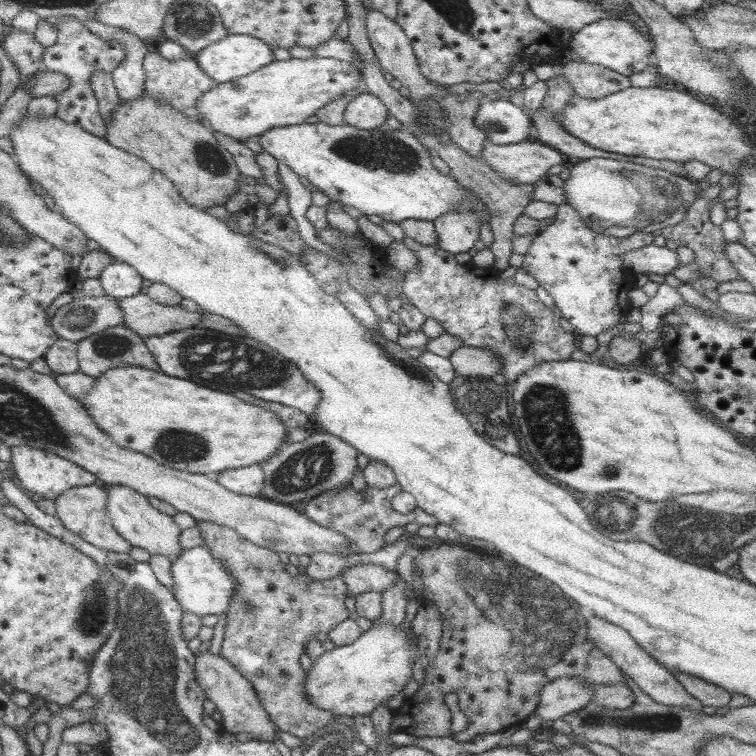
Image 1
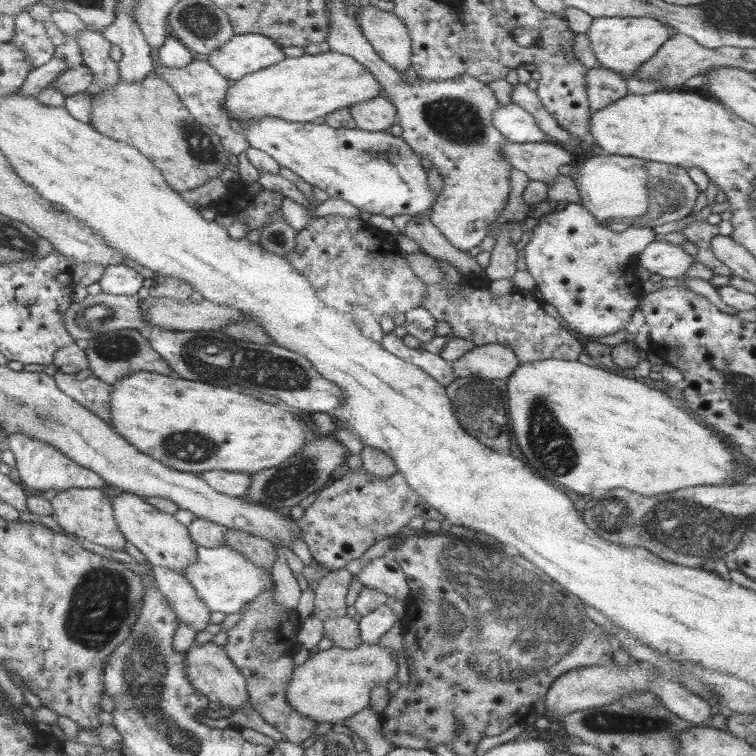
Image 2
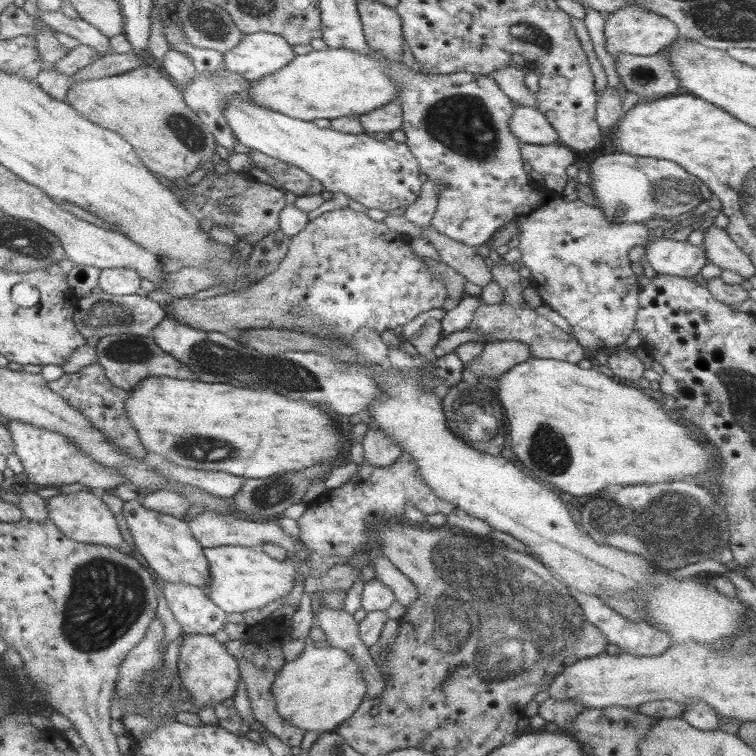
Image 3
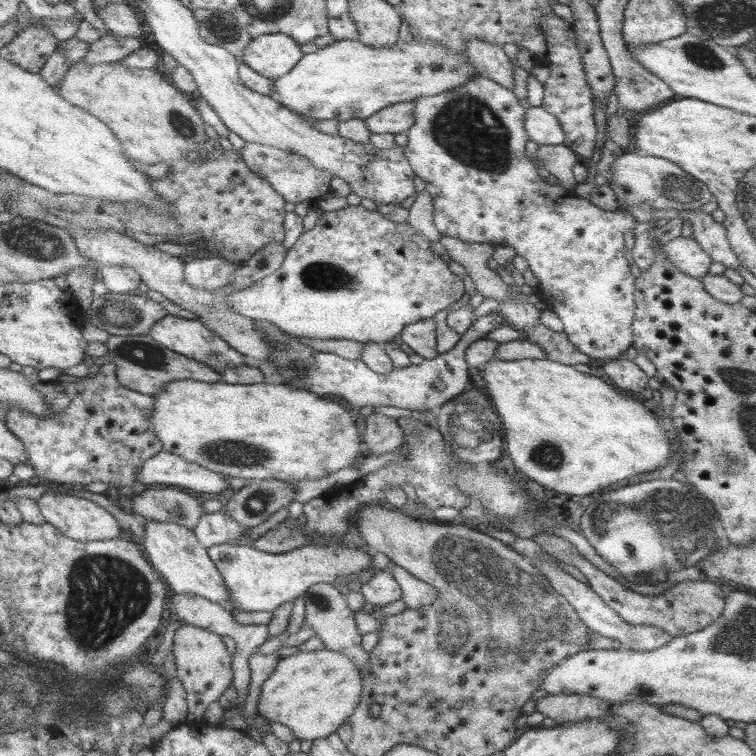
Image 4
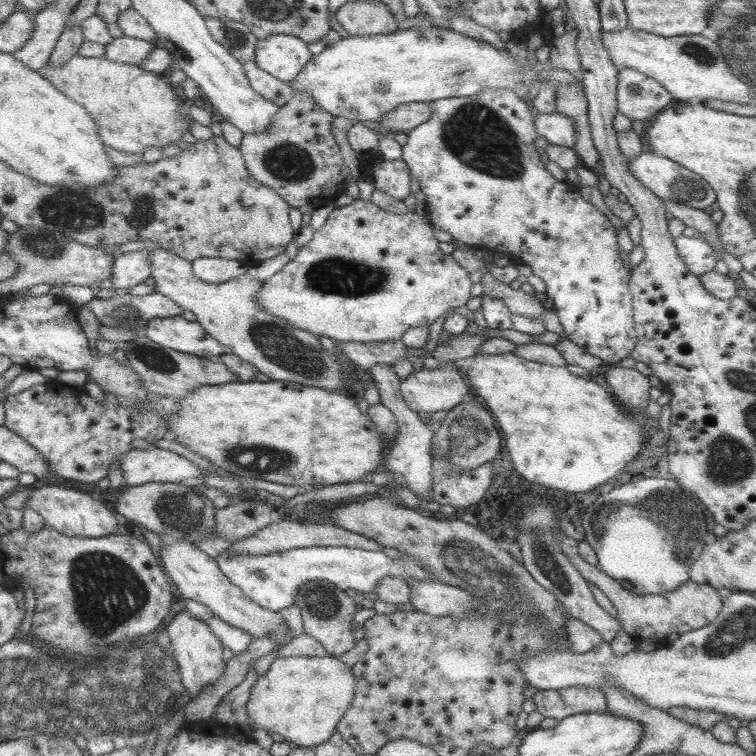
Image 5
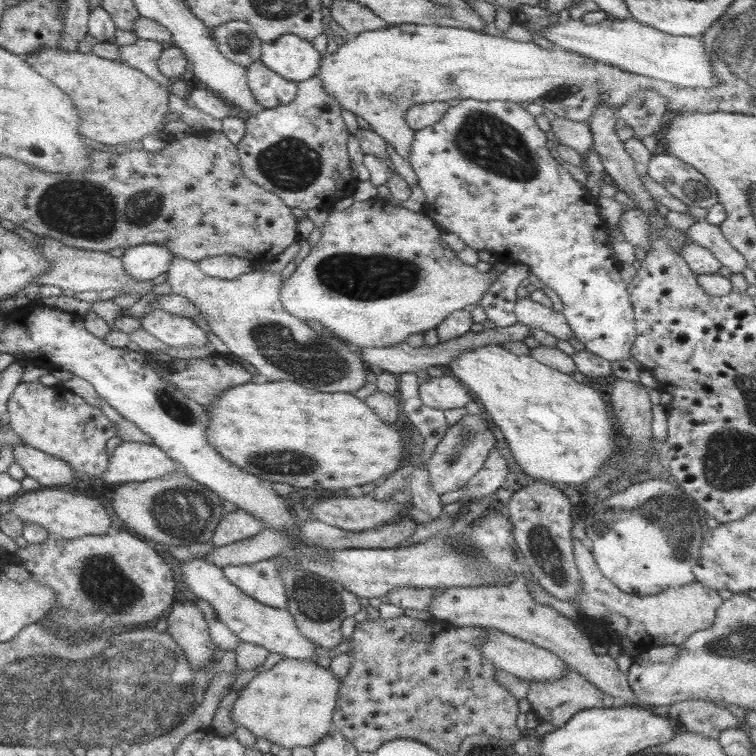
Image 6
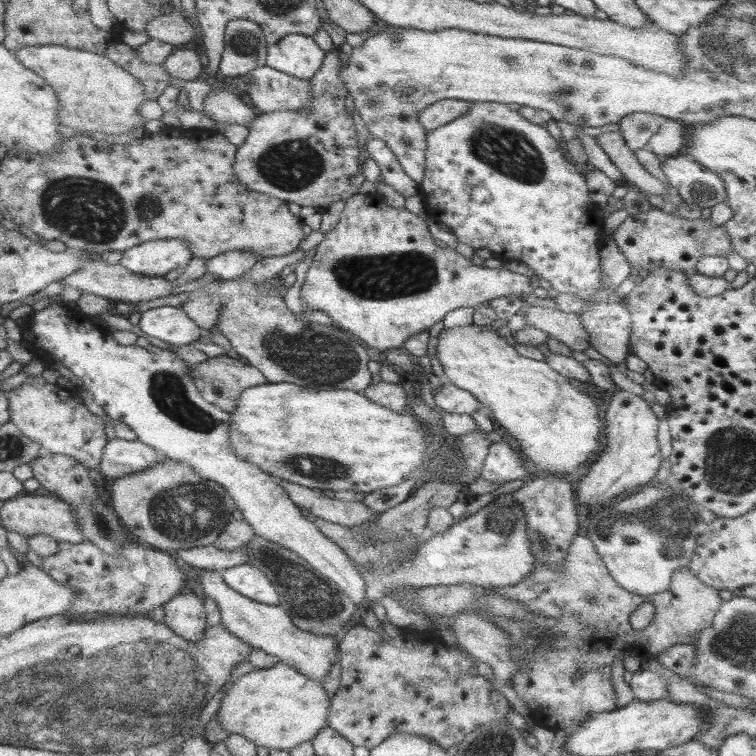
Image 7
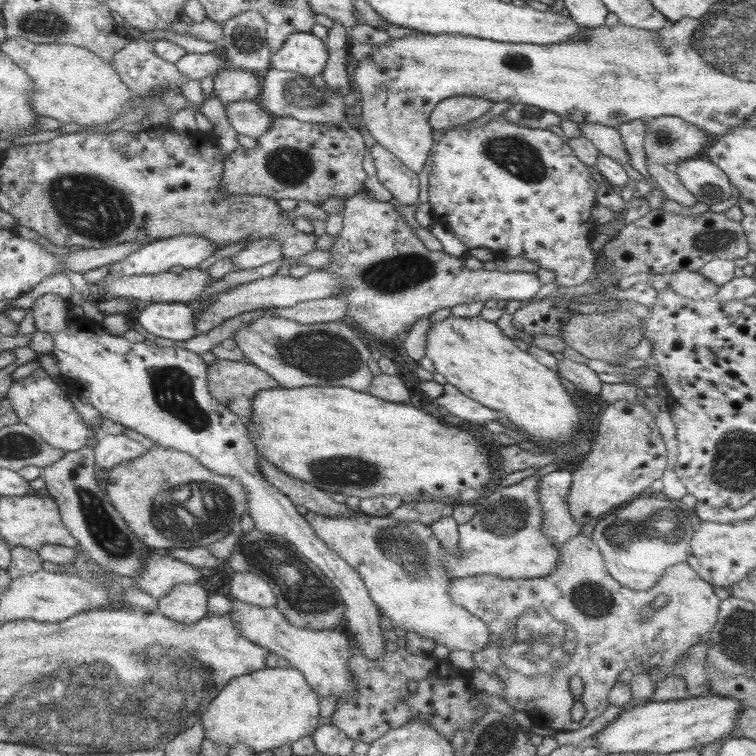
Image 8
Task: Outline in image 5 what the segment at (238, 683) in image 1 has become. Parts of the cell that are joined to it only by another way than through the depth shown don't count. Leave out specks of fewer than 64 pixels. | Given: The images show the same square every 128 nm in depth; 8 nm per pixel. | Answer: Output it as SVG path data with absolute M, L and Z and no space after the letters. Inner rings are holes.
M186 609L174 613L166 629L171 640L171 650L177 662L180 680L190 696L194 698L223 676L227 665L222 658L223 645L205 622L194 618Z

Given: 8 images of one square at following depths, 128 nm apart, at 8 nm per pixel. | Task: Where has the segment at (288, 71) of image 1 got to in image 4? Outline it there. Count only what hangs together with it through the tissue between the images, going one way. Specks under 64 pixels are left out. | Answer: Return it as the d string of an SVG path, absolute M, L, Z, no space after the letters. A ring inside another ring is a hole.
M413 38L408 42L400 41L394 46L376 48L366 46L359 40L337 40L318 51L303 54L302 59L288 74L282 78L273 79L274 99L306 118L312 117L316 120L335 118L338 121L365 120L385 106L395 105L398 102L414 102L421 96L448 92L479 74L465 54L450 54L442 44L424 43Z

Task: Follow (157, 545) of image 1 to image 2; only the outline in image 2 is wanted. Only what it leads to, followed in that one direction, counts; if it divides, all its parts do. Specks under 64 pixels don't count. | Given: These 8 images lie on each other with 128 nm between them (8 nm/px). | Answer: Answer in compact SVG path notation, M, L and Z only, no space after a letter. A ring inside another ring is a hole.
M128 491L110 500L121 534L126 541L131 542L144 554L152 567L163 566L182 573L196 560L196 545L188 536L187 527L180 524L173 514L158 510L155 506L144 502L144 499L138 495Z

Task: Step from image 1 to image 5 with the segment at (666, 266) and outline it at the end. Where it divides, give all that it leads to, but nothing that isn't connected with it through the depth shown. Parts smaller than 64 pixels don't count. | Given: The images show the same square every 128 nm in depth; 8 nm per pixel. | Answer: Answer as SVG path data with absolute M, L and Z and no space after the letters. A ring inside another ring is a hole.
M680 235L674 238L674 244L692 274L699 277L714 270L717 252L706 240Z

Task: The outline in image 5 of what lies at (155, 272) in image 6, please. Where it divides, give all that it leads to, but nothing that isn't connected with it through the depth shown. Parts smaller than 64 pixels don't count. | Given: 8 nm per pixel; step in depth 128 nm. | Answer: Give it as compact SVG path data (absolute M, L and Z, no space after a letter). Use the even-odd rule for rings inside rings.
M143 249L116 256L113 259L108 284L118 291L123 291L143 283L152 274L149 254L151 254L150 251Z

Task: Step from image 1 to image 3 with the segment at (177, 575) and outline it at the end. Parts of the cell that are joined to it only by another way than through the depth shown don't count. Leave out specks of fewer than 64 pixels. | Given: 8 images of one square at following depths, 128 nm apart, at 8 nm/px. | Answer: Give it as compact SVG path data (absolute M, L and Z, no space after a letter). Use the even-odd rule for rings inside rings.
M245 546L203 547L203 553L209 562L211 572L211 582L207 584L207 588L204 588L204 592L225 613L242 613L264 608L273 600L287 596L295 585L297 570L306 567L304 561L295 563L288 556L279 561L260 549Z

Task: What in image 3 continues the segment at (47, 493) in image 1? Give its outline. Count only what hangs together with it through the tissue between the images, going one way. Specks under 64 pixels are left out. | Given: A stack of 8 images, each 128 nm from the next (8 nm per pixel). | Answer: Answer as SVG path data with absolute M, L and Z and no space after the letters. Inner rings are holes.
M8 422L7 430L14 443L14 454L24 466L24 474L32 487L60 487L64 484L84 484L92 488L114 488L126 482L126 477L114 474L112 470L100 466L96 460L80 452L80 448L62 434L50 430L40 430L22 422Z

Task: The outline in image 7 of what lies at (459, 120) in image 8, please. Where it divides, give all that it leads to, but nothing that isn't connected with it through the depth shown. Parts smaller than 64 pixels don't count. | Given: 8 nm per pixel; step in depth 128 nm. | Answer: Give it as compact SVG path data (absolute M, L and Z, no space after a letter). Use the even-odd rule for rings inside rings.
M442 99L427 106L418 117L419 123L426 131L434 130L444 123L452 122L454 118L460 118L466 114L470 108L469 101L458 99Z

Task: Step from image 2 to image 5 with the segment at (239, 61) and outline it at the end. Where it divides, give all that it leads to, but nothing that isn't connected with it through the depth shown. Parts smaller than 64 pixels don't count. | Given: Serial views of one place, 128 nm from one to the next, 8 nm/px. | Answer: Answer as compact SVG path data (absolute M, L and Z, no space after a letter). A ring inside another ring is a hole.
M272 34L254 48L256 66L285 83L293 82L312 60L308 43L289 34Z

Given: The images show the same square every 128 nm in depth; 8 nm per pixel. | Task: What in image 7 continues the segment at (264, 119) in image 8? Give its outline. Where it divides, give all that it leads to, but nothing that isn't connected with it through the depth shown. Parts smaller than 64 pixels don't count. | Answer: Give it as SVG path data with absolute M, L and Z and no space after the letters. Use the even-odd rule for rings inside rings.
M222 88L218 92L209 92L204 99L203 108L210 114L210 118L224 124L245 124L249 127L255 120L258 111L250 108L239 97L239 92Z

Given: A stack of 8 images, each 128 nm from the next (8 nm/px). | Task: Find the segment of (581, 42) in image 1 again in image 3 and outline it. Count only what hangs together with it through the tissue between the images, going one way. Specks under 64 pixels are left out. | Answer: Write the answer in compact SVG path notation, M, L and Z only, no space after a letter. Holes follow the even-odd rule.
M632 3L608 13L604 32L606 37L606 52L612 60L620 54L637 55L639 58L652 58L666 46L678 39L678 27L669 19L652 11L646 10L642 5Z

